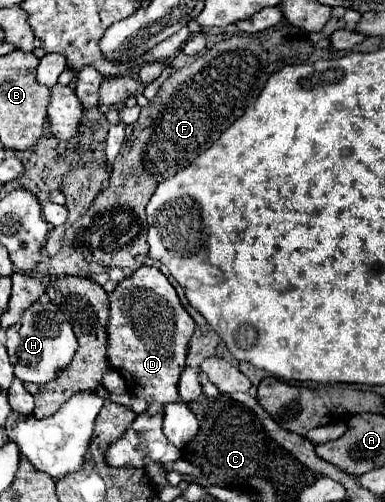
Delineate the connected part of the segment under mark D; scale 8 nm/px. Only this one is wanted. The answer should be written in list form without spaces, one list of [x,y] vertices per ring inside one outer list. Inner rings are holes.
[[[138,268],[110,294],[106,356],[110,366],[126,380],[130,394],[152,398],[152,404],[148,406],[150,414],[162,412],[168,402],[178,402],[176,382],[184,370],[188,340],[194,326],[196,324],[182,308],[174,286],[158,268]]]

